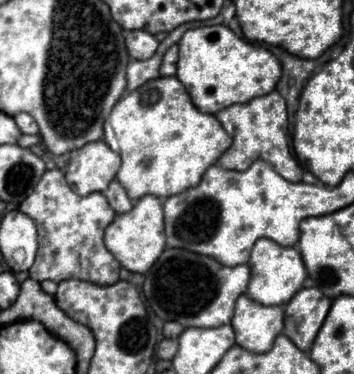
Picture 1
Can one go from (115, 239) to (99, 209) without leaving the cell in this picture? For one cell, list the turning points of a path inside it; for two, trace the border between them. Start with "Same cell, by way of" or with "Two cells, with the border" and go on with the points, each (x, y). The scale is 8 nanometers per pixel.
Two cells, with the border (117, 215), (117, 218), (114, 218), (114, 221), (105, 229), (104, 240), (105, 247), (118, 260), (122, 268)

